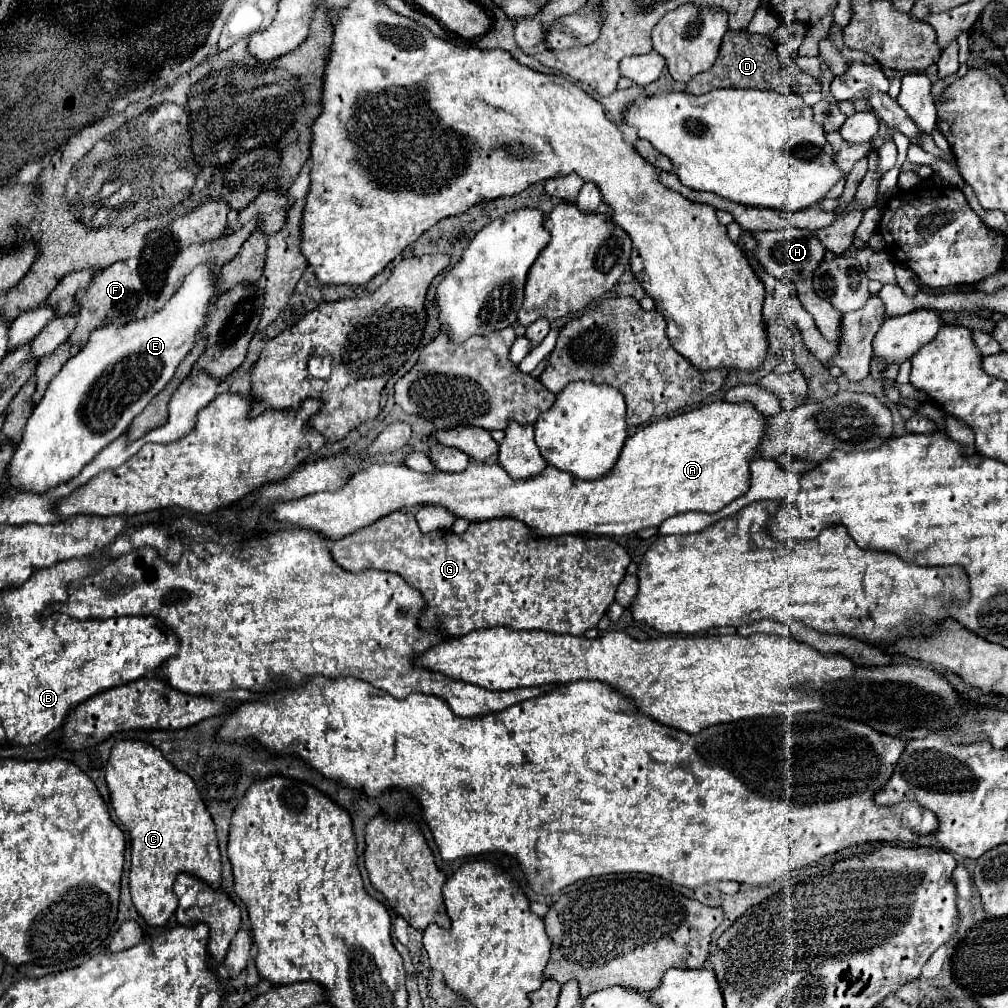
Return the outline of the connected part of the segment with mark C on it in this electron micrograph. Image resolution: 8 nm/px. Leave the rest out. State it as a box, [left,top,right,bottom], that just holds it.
[105,739,221,927]

